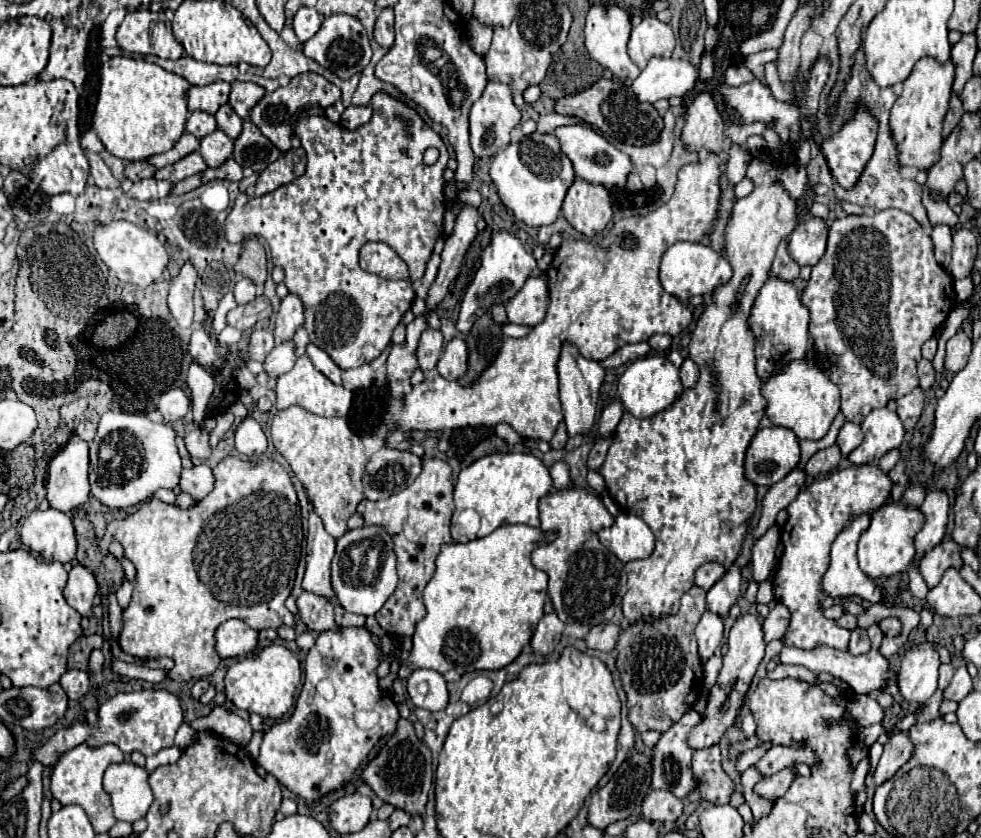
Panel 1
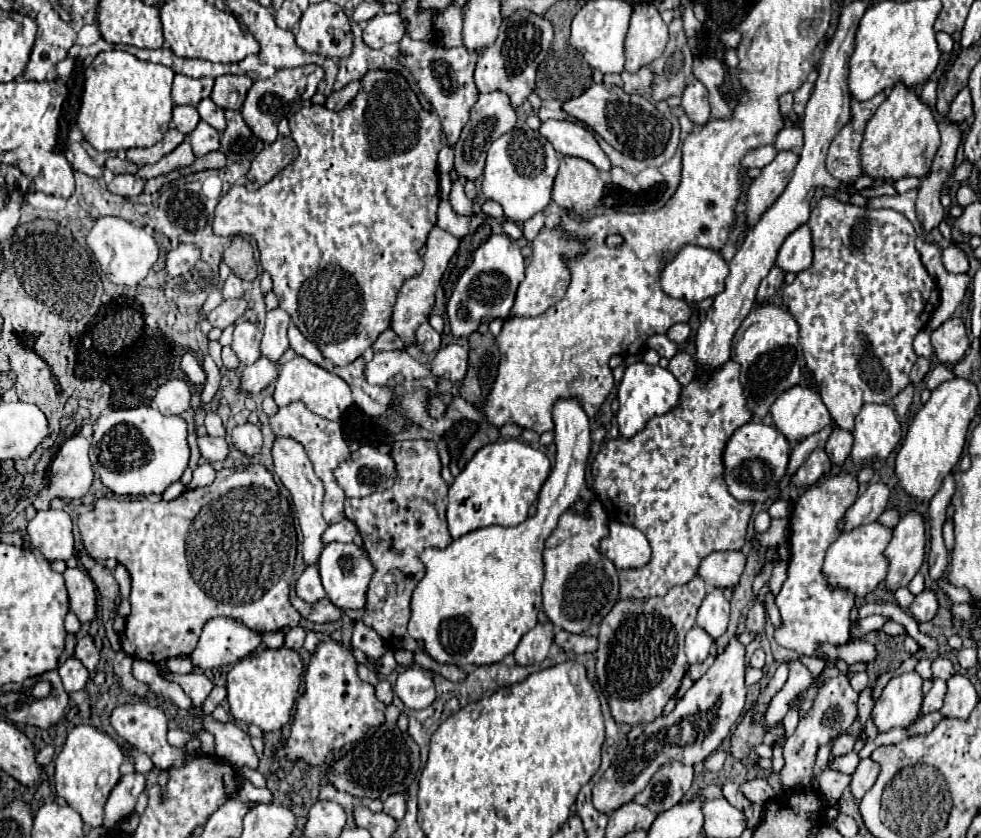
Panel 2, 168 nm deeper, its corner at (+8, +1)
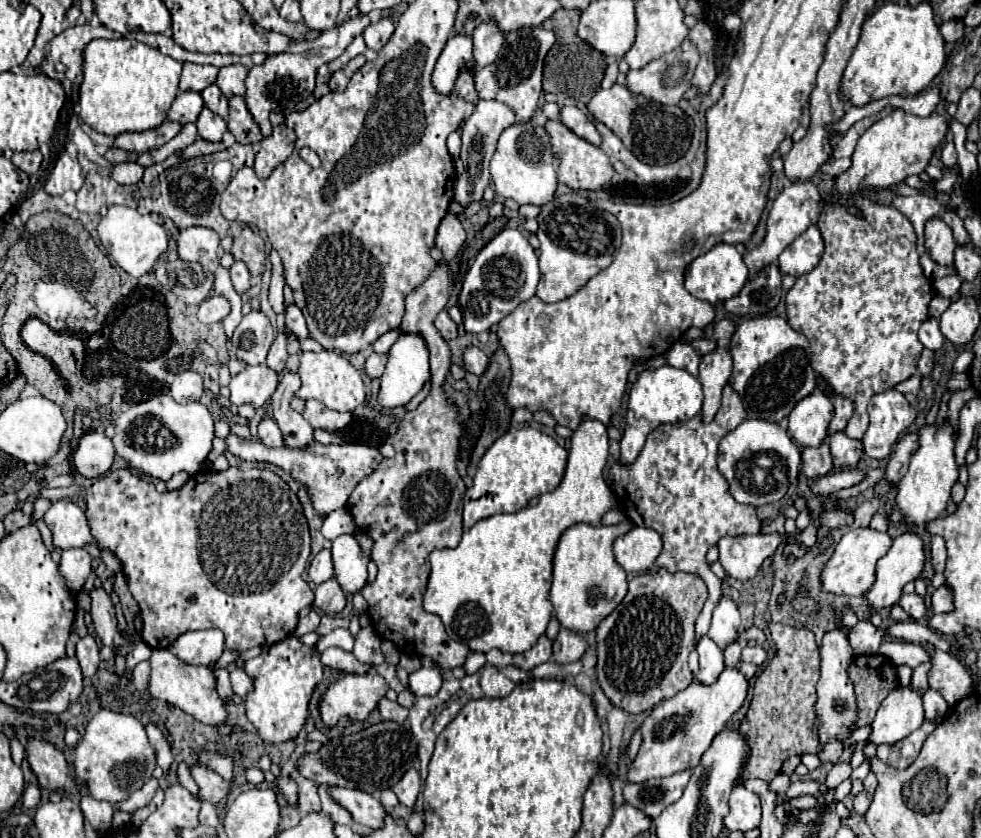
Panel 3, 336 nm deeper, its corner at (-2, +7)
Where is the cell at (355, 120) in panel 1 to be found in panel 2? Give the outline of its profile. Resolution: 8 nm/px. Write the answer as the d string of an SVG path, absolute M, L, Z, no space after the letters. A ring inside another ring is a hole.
M351 81L349 85L345 85L343 89L339 89L339 91L333 91L329 97L327 97L327 103L325 103L325 107L327 109L333 109L333 111L341 111L355 95L357 95L357 91L359 91L359 81Z

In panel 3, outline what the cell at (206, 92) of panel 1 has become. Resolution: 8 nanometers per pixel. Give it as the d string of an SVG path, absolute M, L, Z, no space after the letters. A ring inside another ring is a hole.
M183 63L183 73L179 81L181 91L203 91L215 83L219 69L213 65L195 65Z

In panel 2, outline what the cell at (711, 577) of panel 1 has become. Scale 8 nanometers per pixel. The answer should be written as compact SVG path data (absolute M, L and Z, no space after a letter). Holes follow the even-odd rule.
M715 551L699 565L699 575L709 587L735 587L745 569L743 551Z

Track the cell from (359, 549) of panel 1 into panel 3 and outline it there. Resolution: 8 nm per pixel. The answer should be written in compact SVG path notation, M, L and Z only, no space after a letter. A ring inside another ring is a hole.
M339 535L333 541L335 579L347 595L359 593L367 583L369 557L353 535Z

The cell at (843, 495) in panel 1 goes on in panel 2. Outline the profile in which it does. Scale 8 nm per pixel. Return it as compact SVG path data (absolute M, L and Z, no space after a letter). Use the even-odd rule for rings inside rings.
M849 473L831 475L823 483L809 487L793 507L789 571L779 595L775 597L783 627L775 629L775 641L801 655L823 657L819 653L819 643L839 647L849 641L849 611L853 607L853 595L847 595L843 589L831 589L821 569L827 547L841 535L839 523L855 503L857 489L857 477Z

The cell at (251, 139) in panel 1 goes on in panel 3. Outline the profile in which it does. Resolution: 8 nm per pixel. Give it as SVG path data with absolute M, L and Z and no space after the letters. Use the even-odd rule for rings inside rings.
M231 97L229 99L229 119L227 119L229 131L235 135L235 139L241 145L255 145L263 139L259 125L253 121L245 99L243 97Z

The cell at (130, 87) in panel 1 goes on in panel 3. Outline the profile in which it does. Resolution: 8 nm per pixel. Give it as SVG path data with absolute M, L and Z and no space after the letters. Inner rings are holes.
M97 39L91 41L85 47L85 65L83 65L83 83L79 89L79 117L95 131L117 137L121 133L141 133L149 129L157 129L161 123L167 121L167 113L171 109L171 103L177 97L177 85L181 75L181 63L171 59L169 55L163 55L161 51L147 47L145 43L131 41L131 39Z

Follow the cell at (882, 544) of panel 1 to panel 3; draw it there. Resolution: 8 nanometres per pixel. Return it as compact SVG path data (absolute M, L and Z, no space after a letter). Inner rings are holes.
M869 527L845 533L821 573L823 589L835 595L865 595L875 583L875 565L889 551L891 543L893 539L887 533L879 533Z

